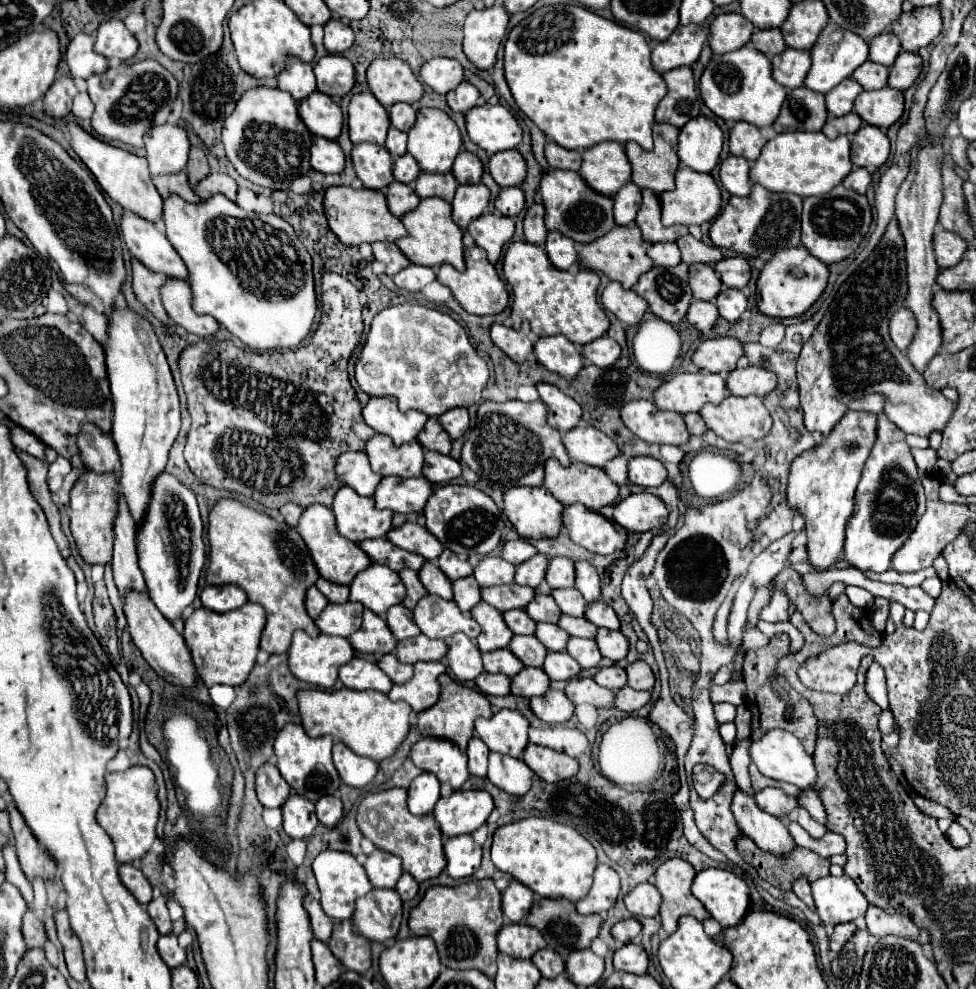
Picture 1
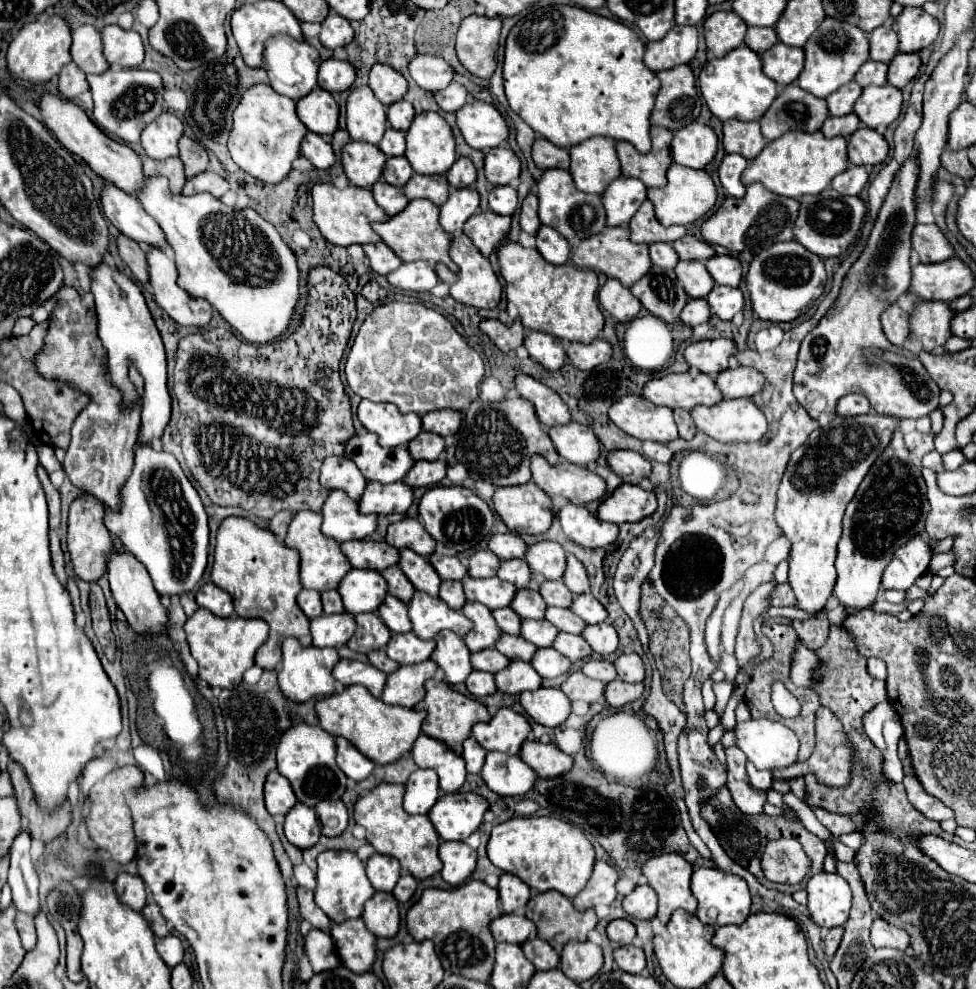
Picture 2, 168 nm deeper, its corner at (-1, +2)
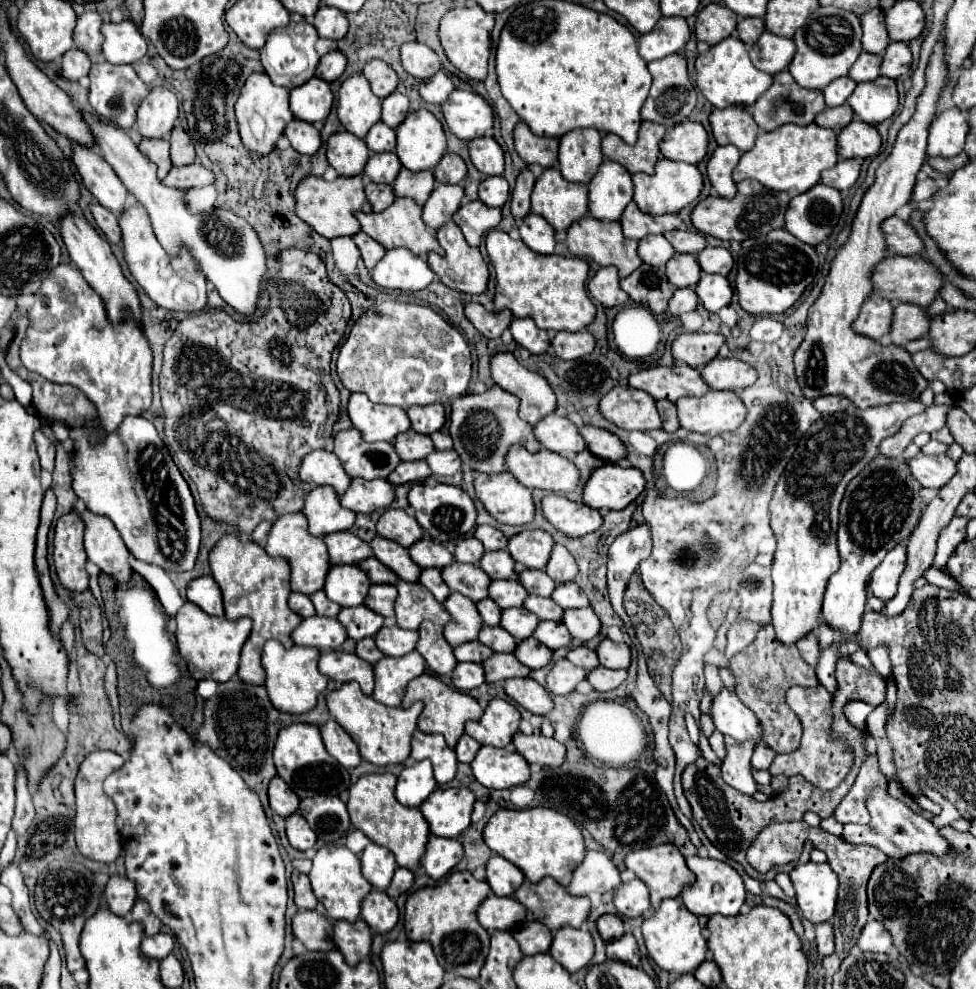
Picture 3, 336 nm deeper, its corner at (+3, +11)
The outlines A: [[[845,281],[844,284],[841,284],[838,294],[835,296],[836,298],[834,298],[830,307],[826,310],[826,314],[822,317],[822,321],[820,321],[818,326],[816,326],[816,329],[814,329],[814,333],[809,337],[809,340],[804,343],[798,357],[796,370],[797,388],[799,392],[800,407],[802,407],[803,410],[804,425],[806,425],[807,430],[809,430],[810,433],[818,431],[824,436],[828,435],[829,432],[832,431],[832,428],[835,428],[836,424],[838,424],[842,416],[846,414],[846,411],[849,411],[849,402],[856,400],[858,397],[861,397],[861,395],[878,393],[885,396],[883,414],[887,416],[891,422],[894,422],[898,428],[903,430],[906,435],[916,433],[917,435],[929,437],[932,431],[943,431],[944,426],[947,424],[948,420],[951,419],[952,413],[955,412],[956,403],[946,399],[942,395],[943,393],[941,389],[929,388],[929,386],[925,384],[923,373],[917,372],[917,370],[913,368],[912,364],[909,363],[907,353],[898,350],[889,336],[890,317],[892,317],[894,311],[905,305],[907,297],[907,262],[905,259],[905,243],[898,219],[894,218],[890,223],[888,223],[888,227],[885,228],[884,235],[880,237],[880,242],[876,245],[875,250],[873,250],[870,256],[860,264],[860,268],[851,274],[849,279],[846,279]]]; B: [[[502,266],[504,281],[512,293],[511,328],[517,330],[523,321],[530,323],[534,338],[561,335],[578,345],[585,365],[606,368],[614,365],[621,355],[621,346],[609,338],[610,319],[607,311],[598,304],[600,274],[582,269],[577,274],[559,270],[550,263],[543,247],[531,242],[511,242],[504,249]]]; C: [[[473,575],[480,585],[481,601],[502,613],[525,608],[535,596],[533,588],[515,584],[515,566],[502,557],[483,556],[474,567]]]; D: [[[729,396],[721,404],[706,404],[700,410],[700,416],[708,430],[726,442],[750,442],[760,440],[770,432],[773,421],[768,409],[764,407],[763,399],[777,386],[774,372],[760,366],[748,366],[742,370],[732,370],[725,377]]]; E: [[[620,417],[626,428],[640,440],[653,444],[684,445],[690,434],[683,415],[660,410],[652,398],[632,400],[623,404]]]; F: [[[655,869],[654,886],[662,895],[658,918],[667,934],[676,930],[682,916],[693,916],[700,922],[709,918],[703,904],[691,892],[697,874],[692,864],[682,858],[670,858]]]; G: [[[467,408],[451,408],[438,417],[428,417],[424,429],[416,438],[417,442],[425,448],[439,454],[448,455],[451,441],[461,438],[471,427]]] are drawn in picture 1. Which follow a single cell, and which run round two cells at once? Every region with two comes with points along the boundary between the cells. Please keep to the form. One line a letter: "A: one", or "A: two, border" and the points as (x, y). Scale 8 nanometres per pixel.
A: one
B: two, border (606, 335), (601, 335), (579, 347)
C: two, border (513, 581), (496, 585), (480, 587)
D: two, border (729, 395), (757, 395), (762, 399)
E: one
F: one
G: two, border (437, 417), (437, 422), (451, 440)

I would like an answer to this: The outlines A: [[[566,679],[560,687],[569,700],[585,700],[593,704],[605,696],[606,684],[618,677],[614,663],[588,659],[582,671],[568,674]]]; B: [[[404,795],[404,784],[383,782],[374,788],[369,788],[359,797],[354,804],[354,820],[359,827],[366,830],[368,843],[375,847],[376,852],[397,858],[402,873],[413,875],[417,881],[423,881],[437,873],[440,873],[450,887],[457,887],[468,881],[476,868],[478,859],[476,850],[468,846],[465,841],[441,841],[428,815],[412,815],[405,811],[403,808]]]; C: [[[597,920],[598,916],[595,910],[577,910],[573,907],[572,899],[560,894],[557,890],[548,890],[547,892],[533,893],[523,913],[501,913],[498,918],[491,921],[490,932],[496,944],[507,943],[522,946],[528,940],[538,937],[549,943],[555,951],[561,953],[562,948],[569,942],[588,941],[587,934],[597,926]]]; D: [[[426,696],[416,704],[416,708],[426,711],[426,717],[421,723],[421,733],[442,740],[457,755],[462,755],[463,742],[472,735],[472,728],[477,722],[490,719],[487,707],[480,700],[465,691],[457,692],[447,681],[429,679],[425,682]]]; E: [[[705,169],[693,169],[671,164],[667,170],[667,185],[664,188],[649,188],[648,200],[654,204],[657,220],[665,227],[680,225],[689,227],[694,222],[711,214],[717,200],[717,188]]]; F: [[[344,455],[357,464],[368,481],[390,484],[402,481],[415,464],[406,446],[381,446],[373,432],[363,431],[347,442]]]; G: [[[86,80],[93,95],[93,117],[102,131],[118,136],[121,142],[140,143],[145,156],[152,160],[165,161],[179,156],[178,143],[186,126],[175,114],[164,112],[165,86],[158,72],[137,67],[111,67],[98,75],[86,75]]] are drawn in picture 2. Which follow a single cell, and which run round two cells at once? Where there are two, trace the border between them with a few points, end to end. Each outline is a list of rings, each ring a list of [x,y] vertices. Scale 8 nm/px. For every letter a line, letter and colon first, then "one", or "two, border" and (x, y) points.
A: two, border (582, 670), (588, 677), (600, 680), (605, 684)
B: two, border (441, 841), (438, 846), (438, 856), (442, 863), (440, 872)
C: two, border (522, 914), (536, 927), (537, 936)
D: one
E: one
F: one
G: two, border (163, 111), (161, 115), (140, 133), (140, 142)

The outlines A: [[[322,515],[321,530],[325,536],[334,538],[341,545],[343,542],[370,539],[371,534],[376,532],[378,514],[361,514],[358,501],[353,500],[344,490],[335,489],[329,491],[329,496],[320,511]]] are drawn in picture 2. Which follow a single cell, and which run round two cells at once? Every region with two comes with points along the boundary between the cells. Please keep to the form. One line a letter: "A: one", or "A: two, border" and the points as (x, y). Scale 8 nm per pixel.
A: one

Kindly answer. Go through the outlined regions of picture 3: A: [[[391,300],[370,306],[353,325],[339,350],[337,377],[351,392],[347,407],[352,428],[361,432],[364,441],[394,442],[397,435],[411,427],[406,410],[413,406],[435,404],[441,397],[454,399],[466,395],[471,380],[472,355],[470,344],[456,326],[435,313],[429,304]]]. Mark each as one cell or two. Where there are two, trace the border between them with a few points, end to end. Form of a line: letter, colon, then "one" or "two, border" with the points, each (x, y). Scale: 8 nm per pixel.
A: two, border (351, 394), (353, 392), (362, 392), (375, 403), (391, 404), (405, 410)

